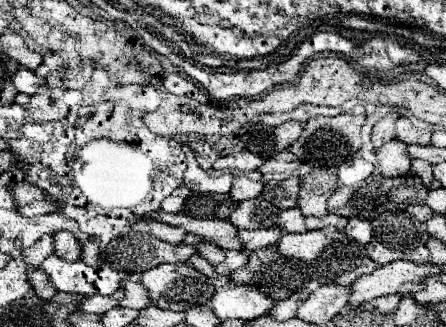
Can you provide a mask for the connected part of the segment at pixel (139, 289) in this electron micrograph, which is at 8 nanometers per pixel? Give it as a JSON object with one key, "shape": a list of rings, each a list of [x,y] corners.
{"shape":[[[132,280],[124,282],[124,298],[120,300],[120,306],[144,310],[150,304],[152,302],[148,300],[148,290],[142,286],[142,282],[132,282]]]}

